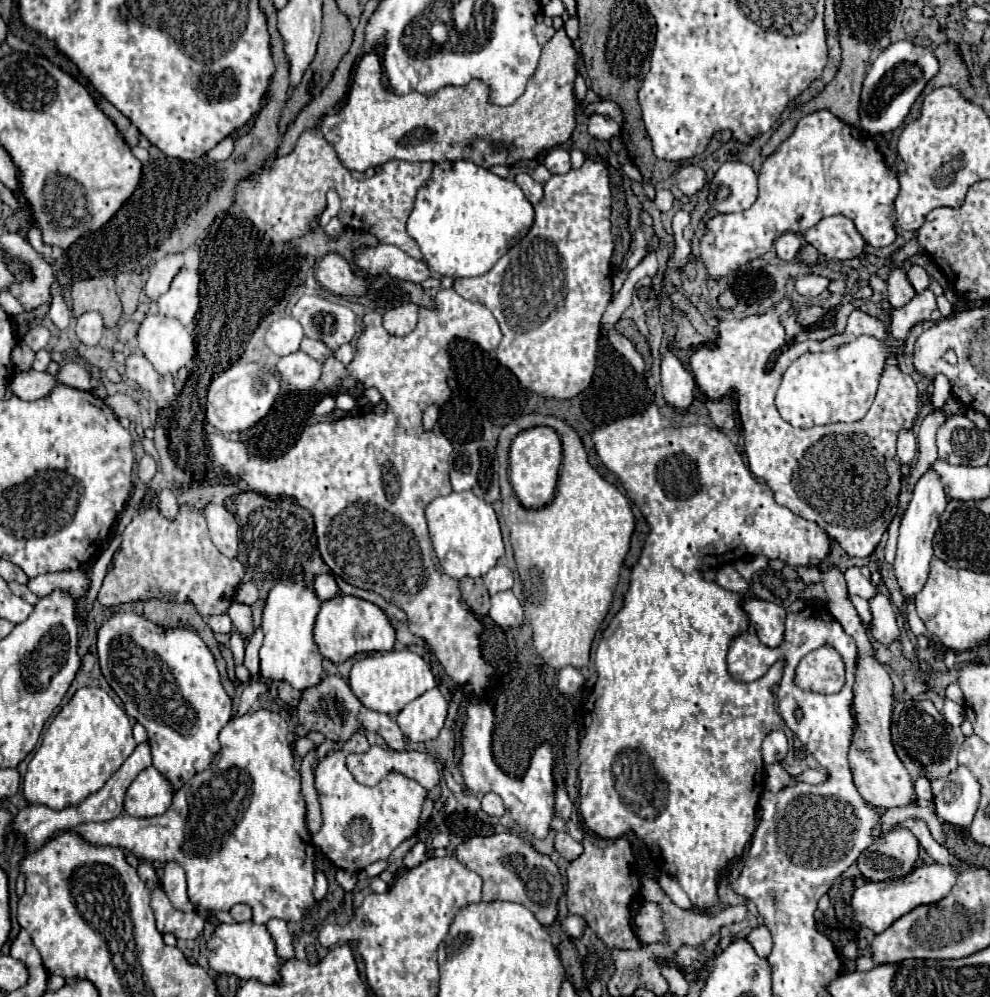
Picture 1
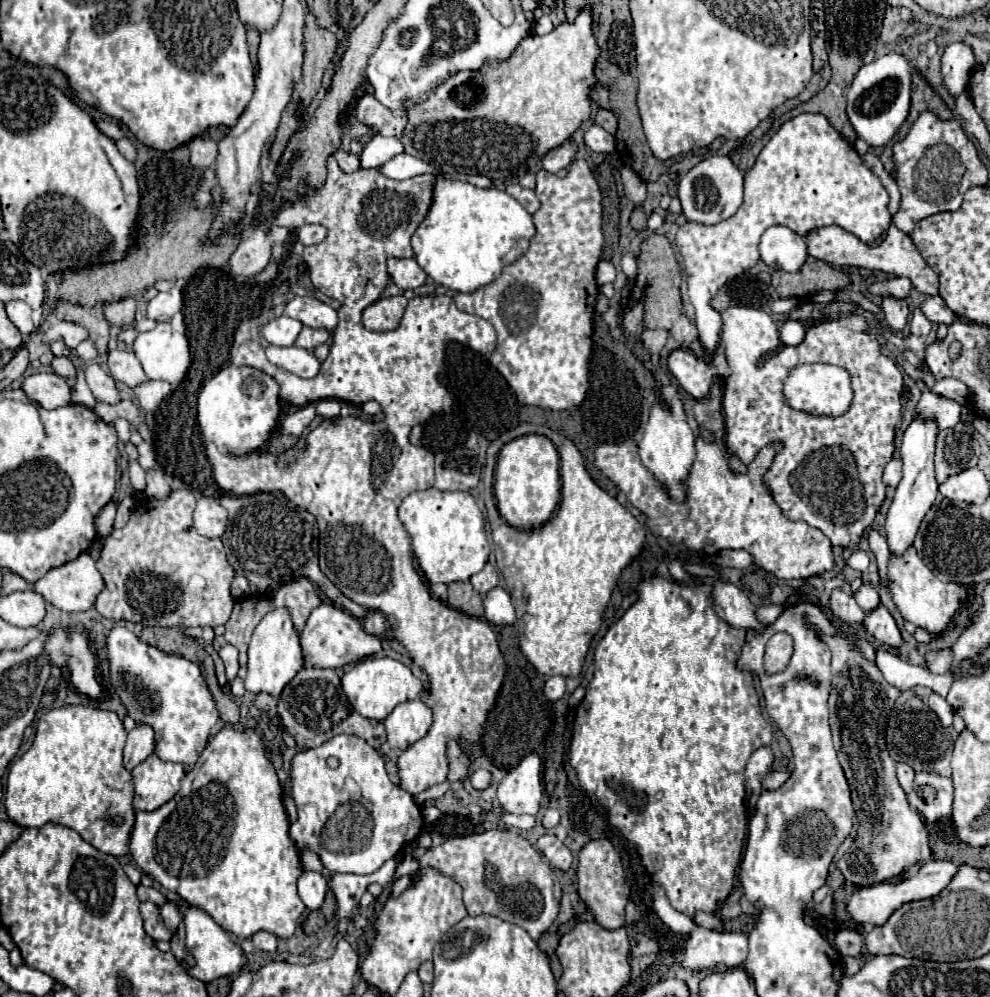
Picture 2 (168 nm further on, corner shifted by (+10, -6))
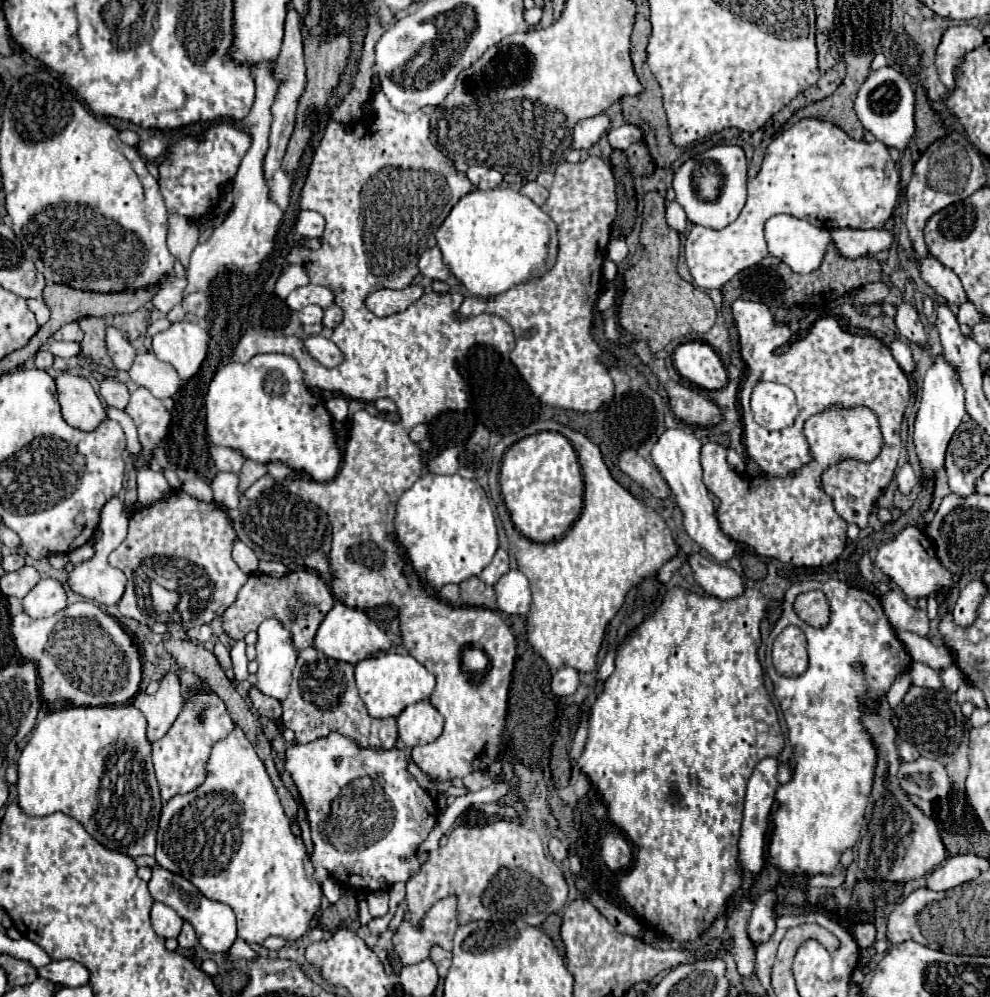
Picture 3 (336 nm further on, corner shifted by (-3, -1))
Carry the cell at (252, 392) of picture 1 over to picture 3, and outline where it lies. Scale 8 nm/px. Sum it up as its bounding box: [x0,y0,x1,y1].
[206,353,342,481]

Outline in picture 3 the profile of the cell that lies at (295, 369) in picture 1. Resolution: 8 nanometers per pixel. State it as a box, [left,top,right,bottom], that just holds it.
[304,335,342,367]

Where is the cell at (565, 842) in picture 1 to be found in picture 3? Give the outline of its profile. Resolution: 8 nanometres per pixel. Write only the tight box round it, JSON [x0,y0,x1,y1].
[548,837,568,863]

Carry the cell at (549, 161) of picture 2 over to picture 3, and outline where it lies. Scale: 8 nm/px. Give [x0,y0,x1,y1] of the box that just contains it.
[572,113,610,149]

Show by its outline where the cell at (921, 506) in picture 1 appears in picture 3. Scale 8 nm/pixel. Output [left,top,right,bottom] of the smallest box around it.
[914,355,966,479]

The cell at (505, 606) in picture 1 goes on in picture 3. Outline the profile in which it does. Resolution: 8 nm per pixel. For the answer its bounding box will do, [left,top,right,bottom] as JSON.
[494,569,530,615]

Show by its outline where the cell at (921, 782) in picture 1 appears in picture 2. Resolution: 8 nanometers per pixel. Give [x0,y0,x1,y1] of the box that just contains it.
[897,764,915,794]

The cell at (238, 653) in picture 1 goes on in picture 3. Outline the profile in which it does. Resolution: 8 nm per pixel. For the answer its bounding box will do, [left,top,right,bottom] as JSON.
[230,641,248,681]

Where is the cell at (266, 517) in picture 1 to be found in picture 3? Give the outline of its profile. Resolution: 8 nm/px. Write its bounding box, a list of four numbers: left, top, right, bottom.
[226,489,330,579]

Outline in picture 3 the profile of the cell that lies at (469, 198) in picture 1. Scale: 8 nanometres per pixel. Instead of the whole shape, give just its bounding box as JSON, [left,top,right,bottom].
[438,189,556,299]

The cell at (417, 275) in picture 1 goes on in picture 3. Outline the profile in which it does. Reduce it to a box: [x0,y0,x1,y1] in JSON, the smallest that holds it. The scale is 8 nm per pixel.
[418,247,450,281]

